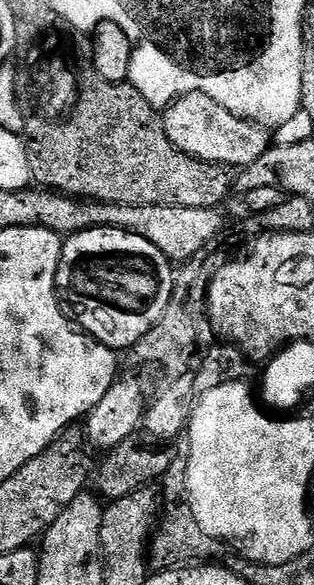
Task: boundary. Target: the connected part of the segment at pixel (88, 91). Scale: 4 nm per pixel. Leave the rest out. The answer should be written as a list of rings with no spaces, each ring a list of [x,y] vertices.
[[[85,71],[80,84],[82,102],[75,118],[63,125],[34,125],[32,137],[37,147],[29,151],[29,159],[35,182],[41,188],[51,189],[67,197],[97,203],[170,205],[190,209],[219,208],[220,202],[227,197],[228,190],[231,192],[234,187],[229,168],[218,163],[191,159],[175,147],[170,137],[166,137],[161,112],[151,107],[146,97],[142,97],[142,93],[138,93],[138,89],[129,82],[102,81],[96,71]]]

